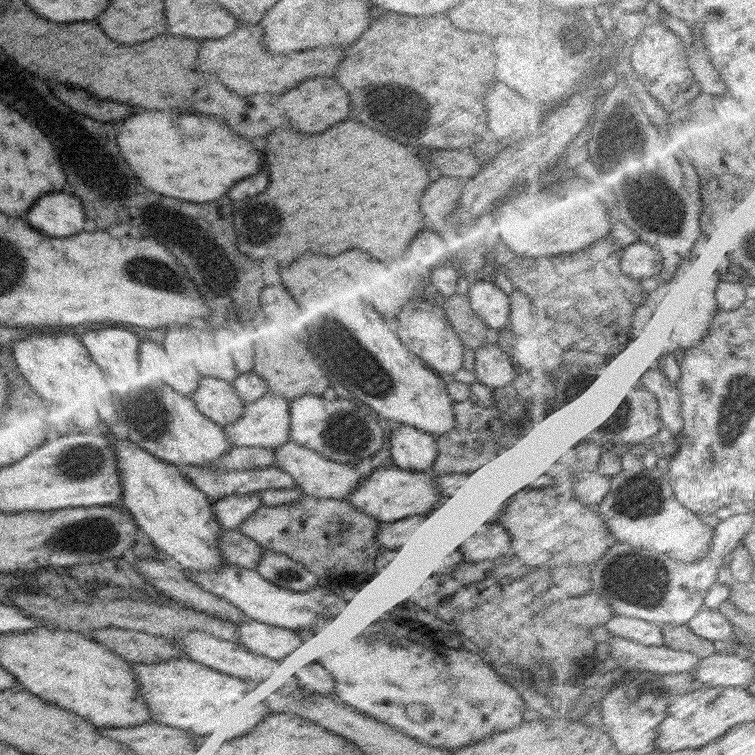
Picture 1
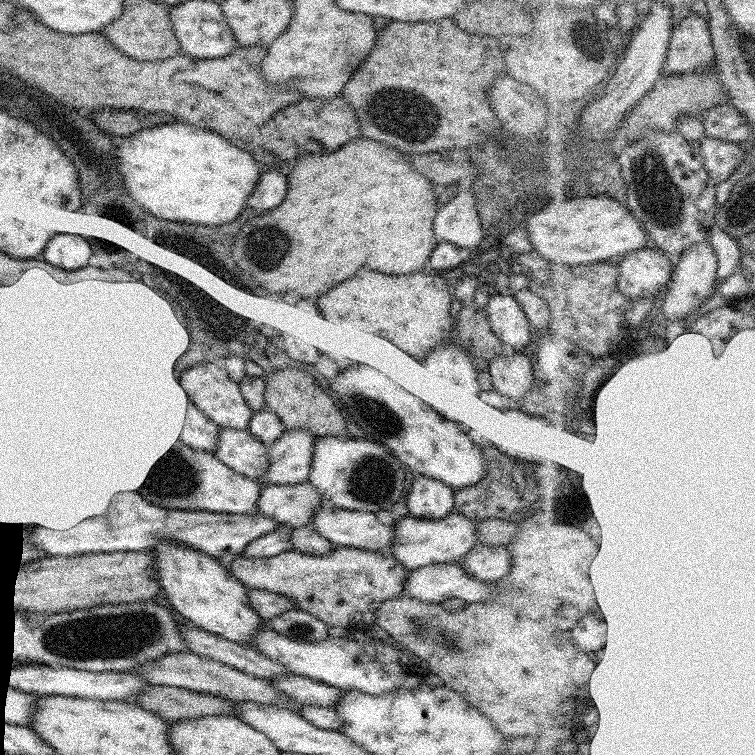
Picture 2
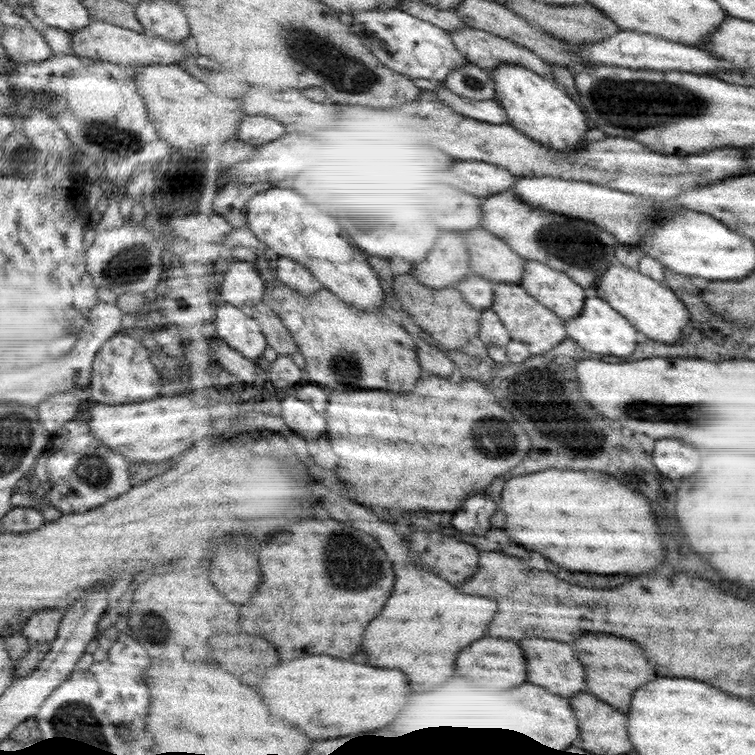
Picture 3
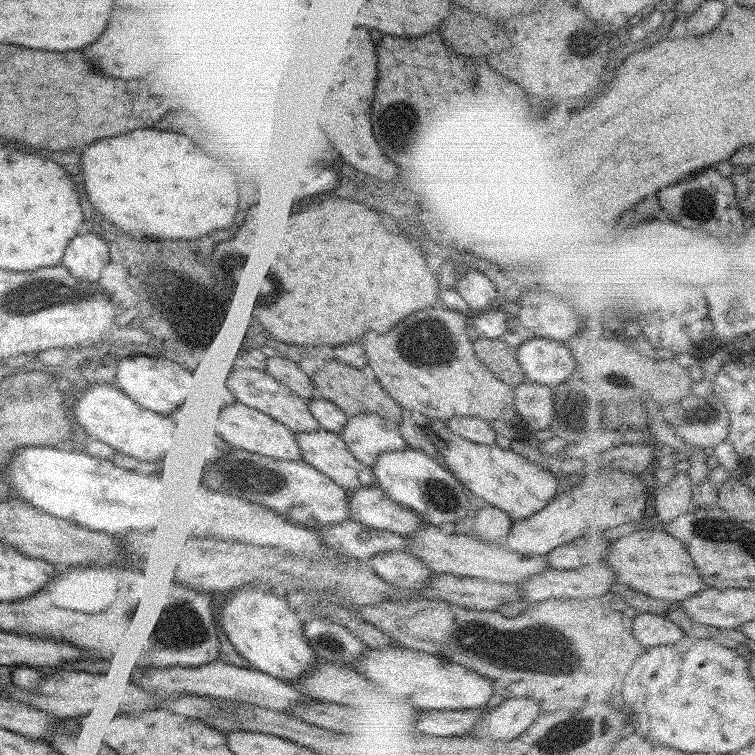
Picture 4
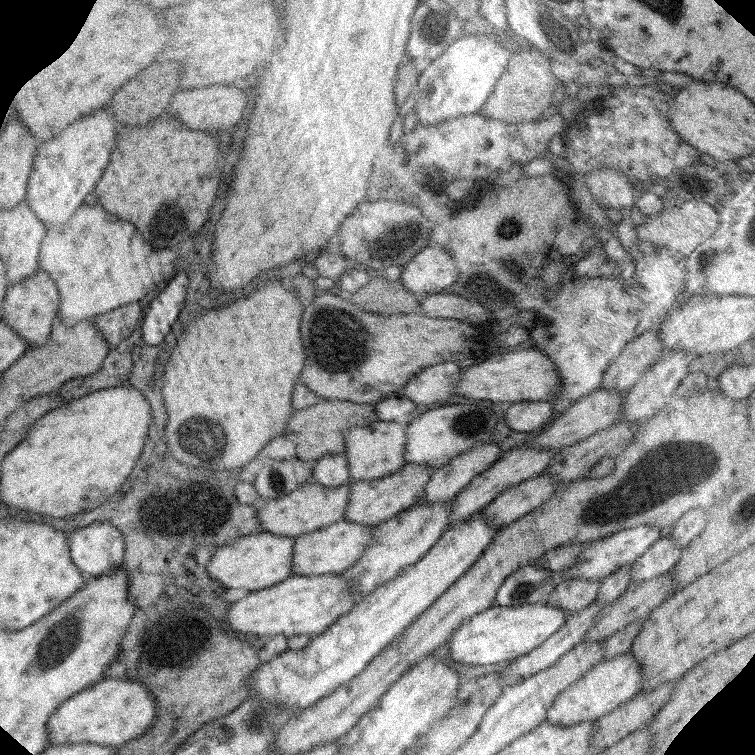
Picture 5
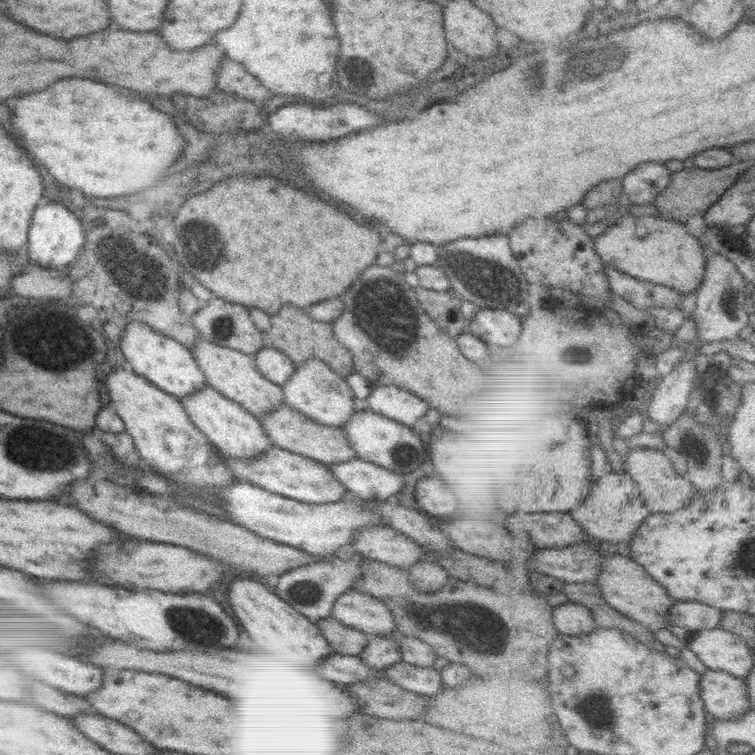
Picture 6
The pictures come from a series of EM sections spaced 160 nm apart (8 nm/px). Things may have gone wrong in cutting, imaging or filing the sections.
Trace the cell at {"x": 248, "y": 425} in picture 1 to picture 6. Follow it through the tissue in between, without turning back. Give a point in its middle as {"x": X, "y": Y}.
{"x": 315, "y": 391}

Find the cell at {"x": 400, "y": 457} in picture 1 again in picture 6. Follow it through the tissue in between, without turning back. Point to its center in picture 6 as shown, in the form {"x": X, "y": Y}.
{"x": 431, "y": 494}

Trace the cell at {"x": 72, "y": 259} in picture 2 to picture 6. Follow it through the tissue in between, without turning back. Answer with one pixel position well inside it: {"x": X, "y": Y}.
{"x": 54, "y": 235}

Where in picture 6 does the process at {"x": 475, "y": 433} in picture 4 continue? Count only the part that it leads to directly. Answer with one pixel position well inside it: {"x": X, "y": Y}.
{"x": 392, "y": 402}

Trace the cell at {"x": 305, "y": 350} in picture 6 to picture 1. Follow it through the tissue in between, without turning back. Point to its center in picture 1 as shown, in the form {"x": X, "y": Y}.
{"x": 290, "y": 370}

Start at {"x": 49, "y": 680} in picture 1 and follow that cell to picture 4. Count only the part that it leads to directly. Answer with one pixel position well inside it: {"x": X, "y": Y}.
{"x": 188, "y": 754}

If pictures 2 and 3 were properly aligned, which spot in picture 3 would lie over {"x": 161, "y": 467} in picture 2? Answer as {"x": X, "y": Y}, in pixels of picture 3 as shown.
{"x": 592, "y": 265}

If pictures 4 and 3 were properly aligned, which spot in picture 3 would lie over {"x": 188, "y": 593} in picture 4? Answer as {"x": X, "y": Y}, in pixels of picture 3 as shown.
{"x": 600, "y": 131}

